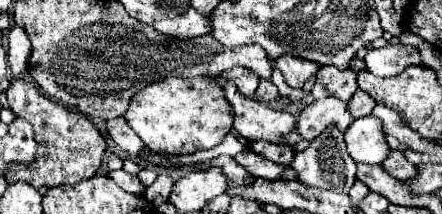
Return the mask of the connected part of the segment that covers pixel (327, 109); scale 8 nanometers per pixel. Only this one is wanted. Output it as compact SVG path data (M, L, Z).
M325 96L301 110L297 118L297 134L305 140L313 140L331 124L337 124L341 130L347 130L351 122L353 120L343 100L335 96Z

